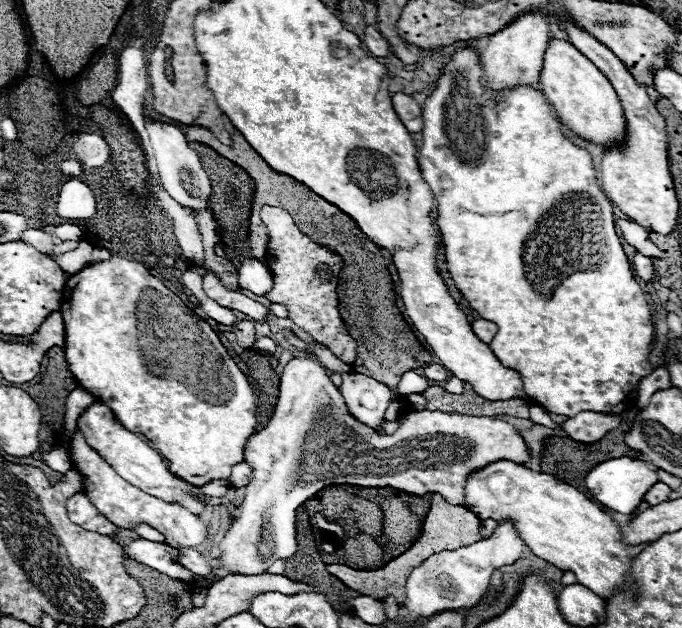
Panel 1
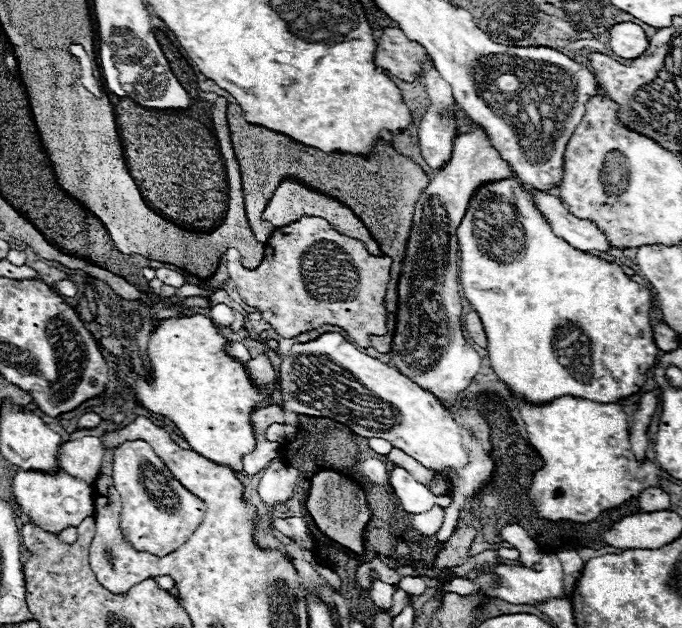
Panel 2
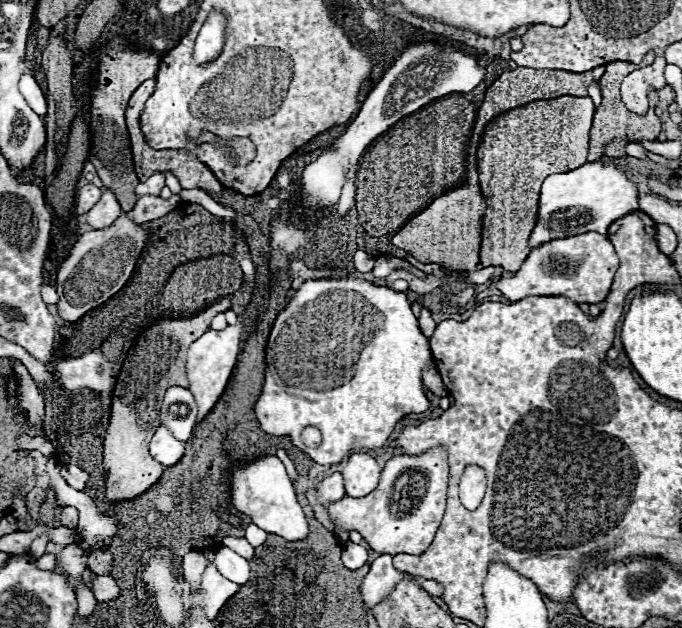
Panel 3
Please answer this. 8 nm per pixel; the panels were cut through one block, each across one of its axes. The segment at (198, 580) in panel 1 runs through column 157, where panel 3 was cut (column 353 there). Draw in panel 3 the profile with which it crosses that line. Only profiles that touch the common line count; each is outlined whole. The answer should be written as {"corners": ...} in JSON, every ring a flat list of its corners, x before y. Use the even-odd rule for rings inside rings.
{"corners":[[350,540,344,544,342,562,344,562,346,568,358,570,358,568,362,568,362,566,366,564,366,560,368,560,368,550,366,550,364,546,354,544,354,542,350,542]]}

